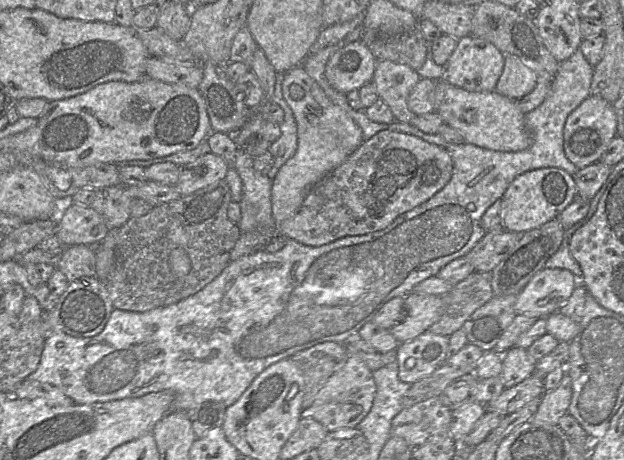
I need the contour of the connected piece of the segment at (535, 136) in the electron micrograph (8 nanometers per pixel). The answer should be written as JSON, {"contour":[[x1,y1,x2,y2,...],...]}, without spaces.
{"contour":[[357,26,353,32,337,44,329,45,317,52,310,52,302,63,307,74,314,79,324,90,328,98,345,113,347,113,361,128,364,141,369,140,377,132,382,130,391,130,403,132,416,136,426,142,443,147,448,151,452,158,453,170,449,182,430,199,419,206,399,215,391,224,382,230,357,236,346,236,337,239,331,243,322,246,308,246,301,244,293,239,286,239,282,249,274,253,268,253,265,249,260,249,252,254,244,255,237,260,230,261,223,271,204,288,195,294,168,306,155,308,146,312,131,312,114,308,103,330,93,337,74,337,64,332,56,332,48,336,45,340,40,362,36,370,26,379,36,380,49,383,60,389,66,396,71,398,76,404,92,404,96,402,108,402,121,400,125,398,137,398,149,393,170,390,174,393,174,399,171,403,170,412,186,412,203,402,213,401,224,404,229,407,235,403,242,393,251,384,253,379,269,365,289,358,295,353,311,348,323,342,345,343,349,340,359,337,359,330,368,322,371,322,376,313,392,298,405,297,412,292,416,285,429,277,436,276,437,273,449,262,454,259,467,255,471,249,487,233,483,228,481,219,487,208,496,200,502,198,511,182,520,174,538,168,556,167,567,171,574,176,578,168,566,157,564,152,563,130,568,115,577,108,586,98,591,95,591,82,593,78,593,67,588,63,580,48,567,60,560,62,558,72,551,82,550,90,545,100,535,109,525,113,525,125,531,136,531,145,521,151,503,152,485,149,474,144,453,144,447,142,439,134,426,134,414,126,407,126,400,123,377,123,370,120,363,110,354,110,346,99,346,94,335,90,328,82,325,76,325,67,330,56,345,44,362,39,363,26]]}

